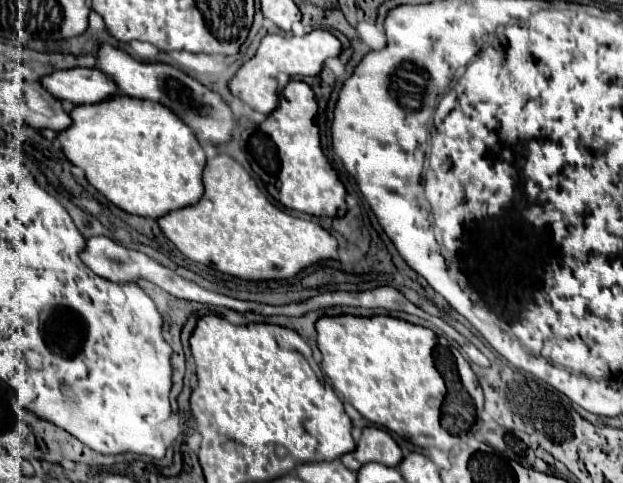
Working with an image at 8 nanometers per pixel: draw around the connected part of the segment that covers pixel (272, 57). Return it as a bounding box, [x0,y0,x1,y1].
[228,29,342,115]

